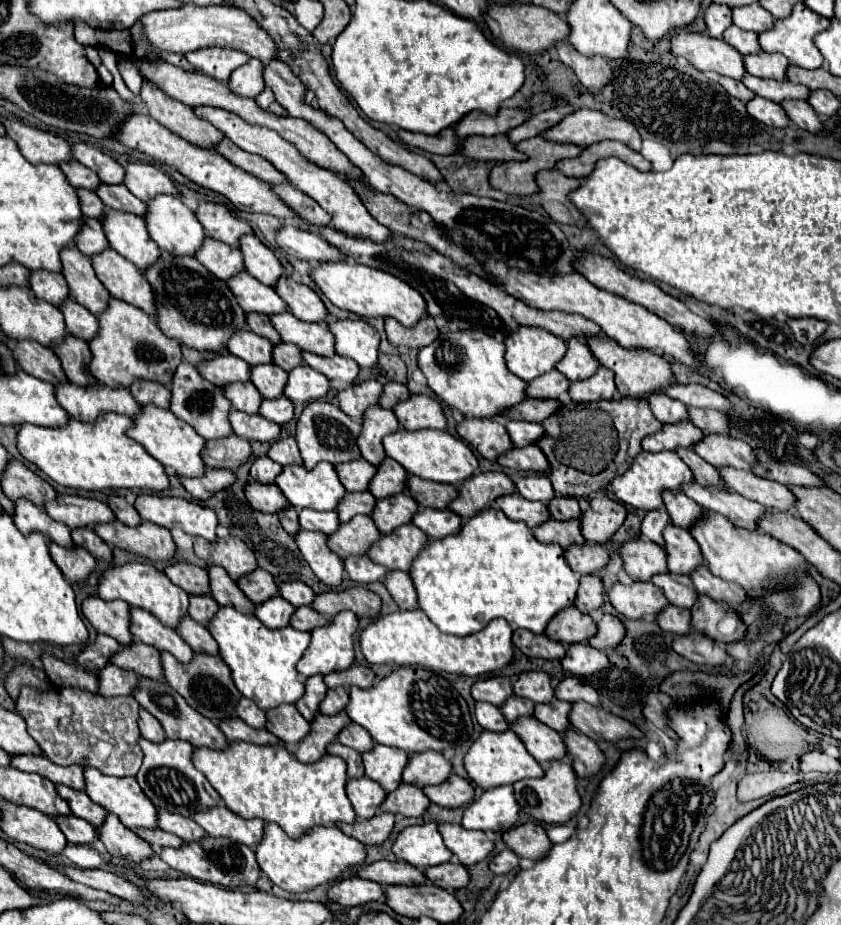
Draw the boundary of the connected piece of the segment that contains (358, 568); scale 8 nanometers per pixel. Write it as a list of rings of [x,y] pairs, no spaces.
[[[355,555],[355,557],[347,557],[343,559],[345,569],[349,573],[349,577],[361,585],[369,585],[375,581],[383,581],[387,577],[387,569],[383,565],[373,563],[367,555]]]

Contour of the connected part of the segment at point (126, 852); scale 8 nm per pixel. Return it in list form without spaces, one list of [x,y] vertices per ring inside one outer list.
[[[111,813],[107,815],[105,825],[99,827],[99,839],[113,857],[123,857],[131,863],[141,863],[143,859],[151,859],[155,855],[147,841],[123,827],[121,821]]]

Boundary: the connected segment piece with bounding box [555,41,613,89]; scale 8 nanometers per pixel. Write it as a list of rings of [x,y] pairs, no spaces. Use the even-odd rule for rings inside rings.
[[[563,41],[555,47],[557,57],[575,71],[575,75],[579,77],[581,85],[587,89],[603,89],[605,85],[611,83],[613,79],[613,69],[609,67],[607,59],[603,57],[583,57],[581,53],[577,53],[577,49]]]

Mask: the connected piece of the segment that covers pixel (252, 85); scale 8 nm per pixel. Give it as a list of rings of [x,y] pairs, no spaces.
[[[249,59],[243,67],[237,67],[231,73],[227,81],[229,89],[239,97],[257,97],[265,89],[261,69],[263,69],[263,63],[259,59]]]

